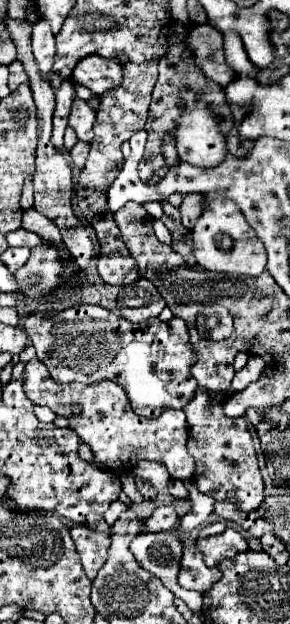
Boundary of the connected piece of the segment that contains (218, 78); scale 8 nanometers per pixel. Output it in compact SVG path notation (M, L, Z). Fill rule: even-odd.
M209 24L195 26L189 34L189 48L193 48L193 58L203 74L219 86L227 86L235 74L225 64L223 58L223 34Z

